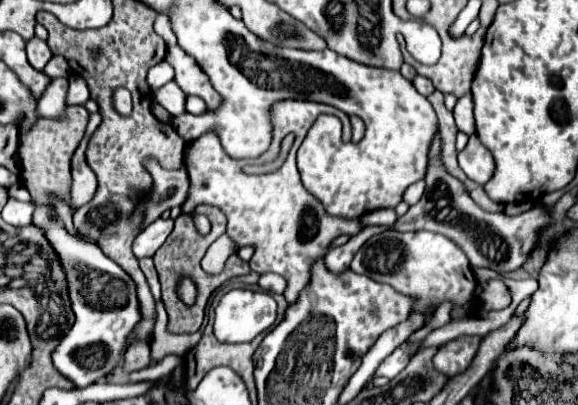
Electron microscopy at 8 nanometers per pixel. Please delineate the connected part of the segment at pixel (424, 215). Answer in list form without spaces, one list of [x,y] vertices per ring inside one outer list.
[[[437,135],[429,153],[429,167],[425,175],[425,183],[427,183],[425,195],[421,197],[417,205],[409,207],[409,211],[401,215],[391,229],[395,231],[425,229],[425,231],[449,237],[455,245],[459,245],[459,249],[463,249],[471,269],[487,267],[493,271],[513,271],[521,267],[537,243],[537,231],[549,223],[547,211],[541,205],[535,205],[527,213],[509,217],[503,213],[487,213],[479,209],[479,205],[469,197],[463,183],[447,175],[447,171],[441,165],[439,153],[441,153],[441,145]]]

